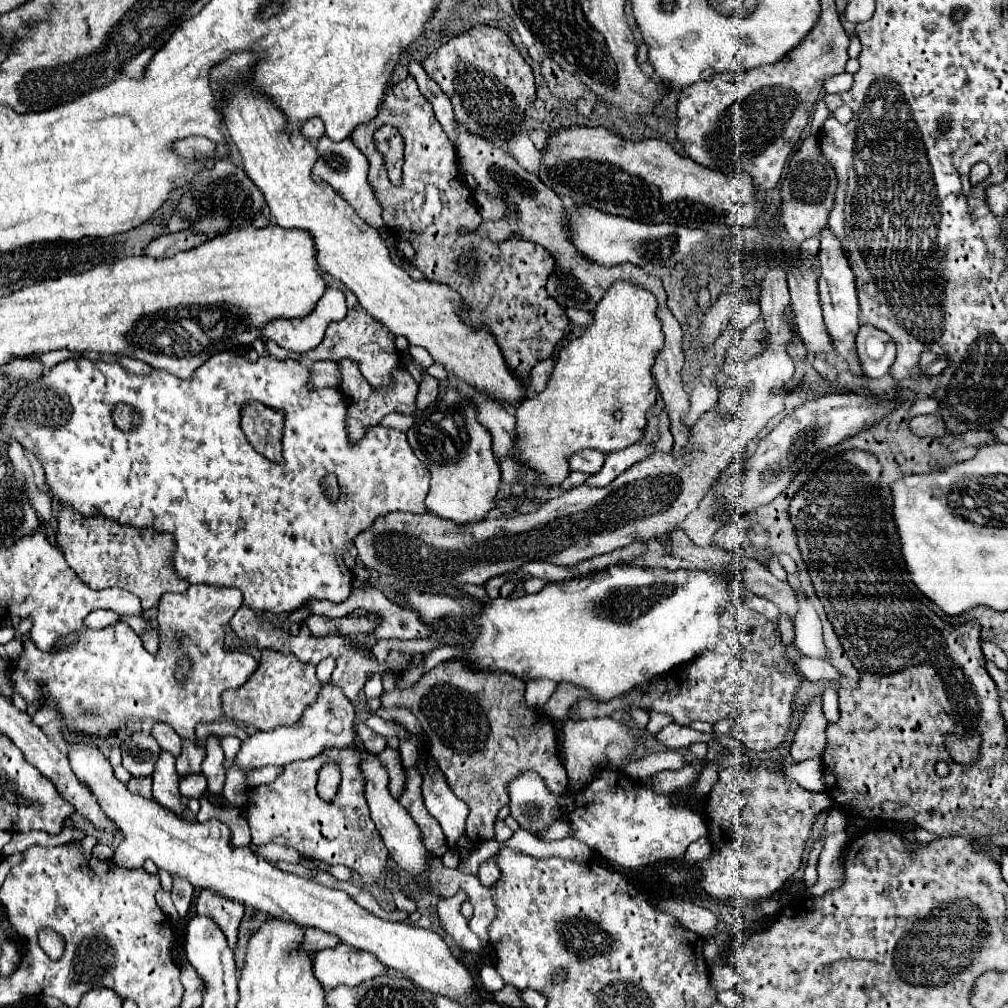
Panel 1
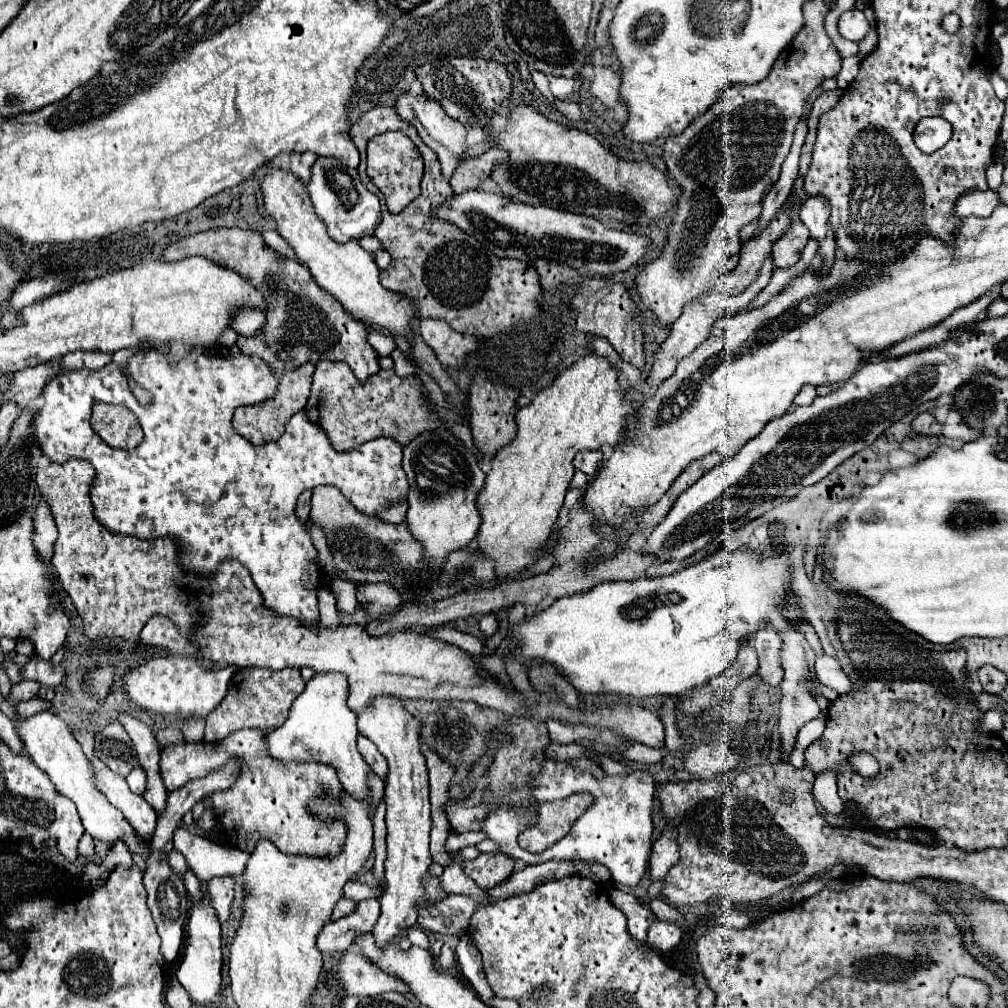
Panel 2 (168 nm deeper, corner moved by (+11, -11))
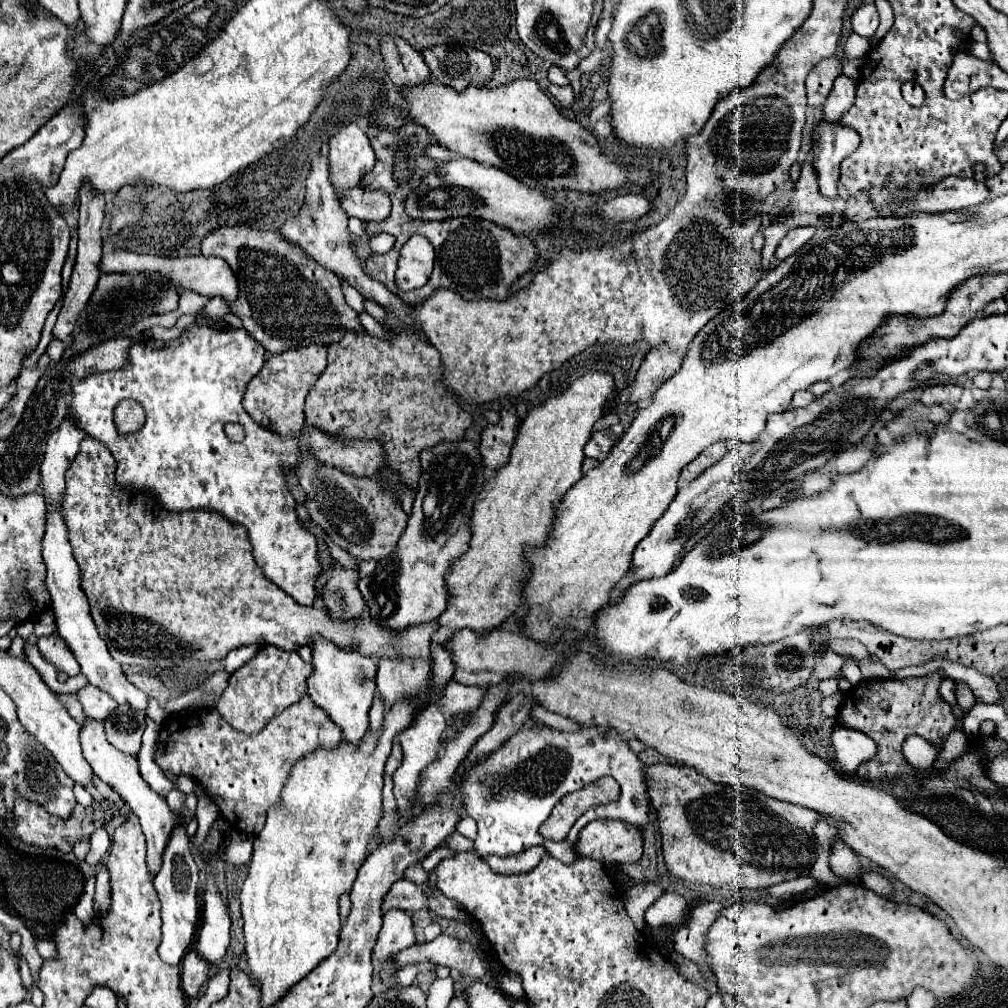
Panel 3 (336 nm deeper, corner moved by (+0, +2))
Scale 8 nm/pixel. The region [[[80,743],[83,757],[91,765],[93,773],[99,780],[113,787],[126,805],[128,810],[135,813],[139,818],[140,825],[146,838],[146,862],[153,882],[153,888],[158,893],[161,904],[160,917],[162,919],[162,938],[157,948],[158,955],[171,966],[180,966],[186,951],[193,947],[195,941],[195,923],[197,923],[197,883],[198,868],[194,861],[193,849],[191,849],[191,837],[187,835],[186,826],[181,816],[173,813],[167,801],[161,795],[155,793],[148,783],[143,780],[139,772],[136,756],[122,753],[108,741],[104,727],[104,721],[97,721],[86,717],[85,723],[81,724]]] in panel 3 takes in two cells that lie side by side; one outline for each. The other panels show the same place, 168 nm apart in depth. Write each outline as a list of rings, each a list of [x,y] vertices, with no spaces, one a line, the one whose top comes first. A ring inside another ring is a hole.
[[[86,717],[81,724],[80,743],[83,757],[91,765],[93,773],[99,780],[113,787],[126,805],[128,810],[139,818],[140,825],[146,838],[146,862],[151,878],[155,878],[162,865],[162,852],[169,843],[170,834],[177,826],[184,824],[181,816],[173,813],[167,801],[161,795],[155,793],[148,783],[143,780],[139,772],[136,756],[122,753],[108,741],[104,727],[104,721],[97,721]]]
[[[182,824],[170,834],[169,843],[162,852],[162,865],[155,878],[153,888],[158,893],[161,904],[162,938],[157,948],[158,955],[171,966],[180,966],[186,951],[193,947],[195,941],[195,923],[197,923],[197,883],[198,868],[191,849],[191,837],[187,835],[186,826]]]

